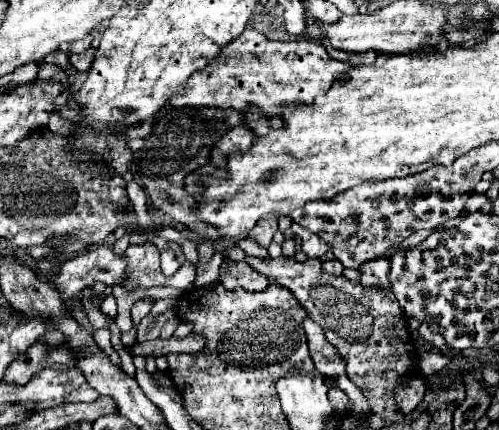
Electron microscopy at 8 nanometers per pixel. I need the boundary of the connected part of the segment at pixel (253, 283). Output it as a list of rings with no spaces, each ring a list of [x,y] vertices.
[[[223,261],[221,263],[221,273],[219,273],[219,283],[227,289],[227,291],[235,291],[237,287],[245,289],[245,291],[263,291],[269,281],[255,271],[251,265],[247,265],[245,261]]]

